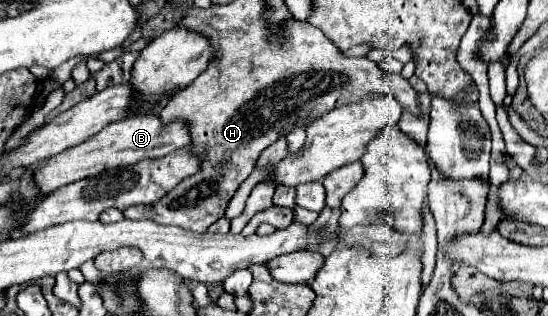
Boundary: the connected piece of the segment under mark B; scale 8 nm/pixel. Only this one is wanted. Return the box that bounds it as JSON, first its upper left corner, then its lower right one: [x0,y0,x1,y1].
[33,114,191,194]

